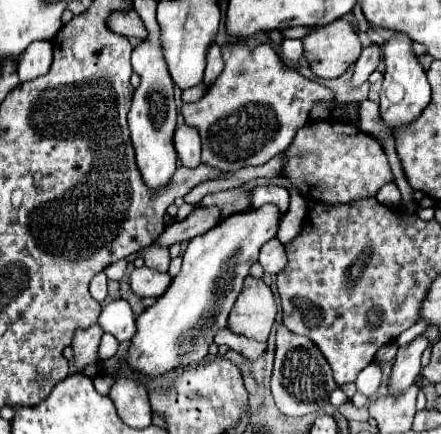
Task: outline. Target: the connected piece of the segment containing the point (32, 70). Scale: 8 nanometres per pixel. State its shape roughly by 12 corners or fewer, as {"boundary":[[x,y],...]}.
{"boundary":[[33,42],[17,60],[21,82],[49,72],[51,42]]}

